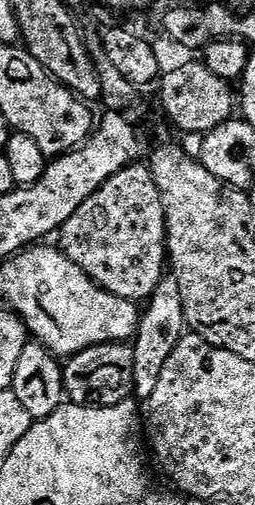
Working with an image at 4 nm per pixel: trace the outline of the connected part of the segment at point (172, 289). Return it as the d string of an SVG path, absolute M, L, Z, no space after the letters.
M174 274L165 275L147 301L146 307L143 309L140 326L132 344L134 354L132 396L140 402L148 401L150 394L154 394L154 389L158 386L158 378L162 375L162 366L166 366L170 354L174 354L174 346L178 346L178 342L186 335L184 307L180 297L178 278Z

